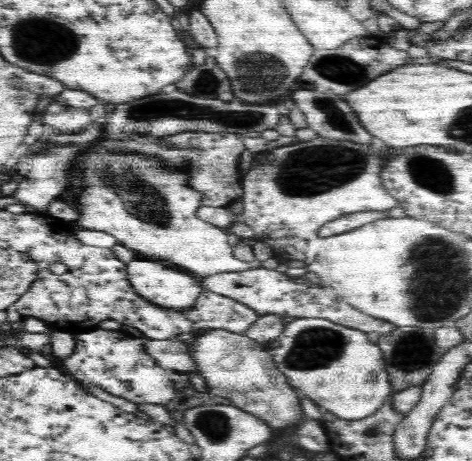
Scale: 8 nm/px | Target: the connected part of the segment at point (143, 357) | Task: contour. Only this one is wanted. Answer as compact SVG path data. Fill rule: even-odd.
M90 330L84 334L76 334L76 350L68 358L62 358L56 364L62 372L72 376L80 384L88 382L100 386L102 390L122 396L136 404L166 404L174 400L176 388L168 378L166 370L158 366L158 362L146 354L144 342L138 338L118 338L114 330Z

